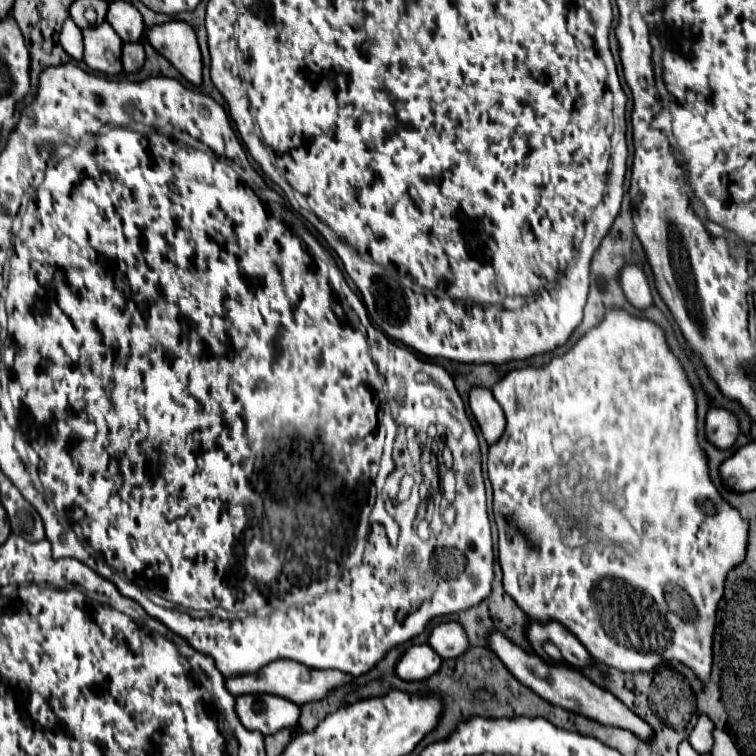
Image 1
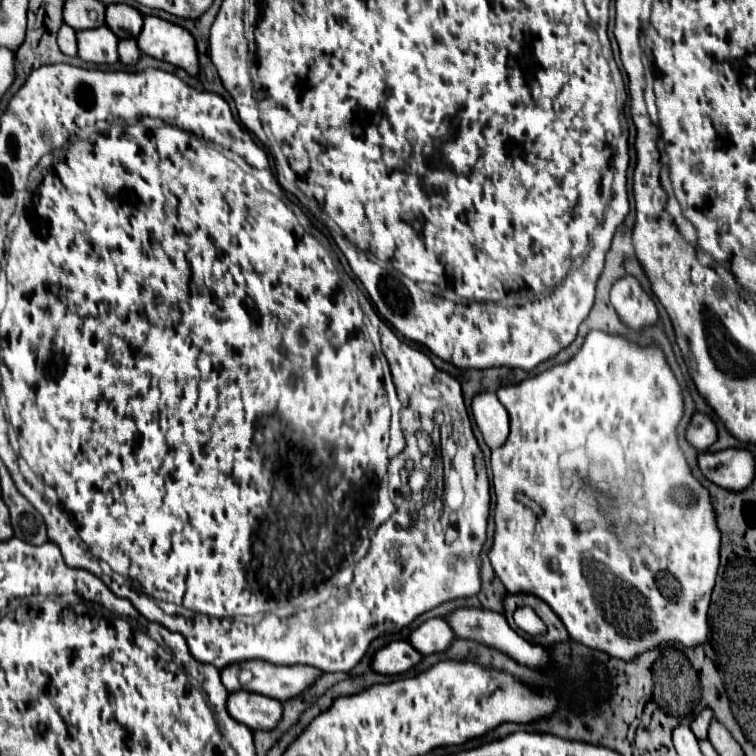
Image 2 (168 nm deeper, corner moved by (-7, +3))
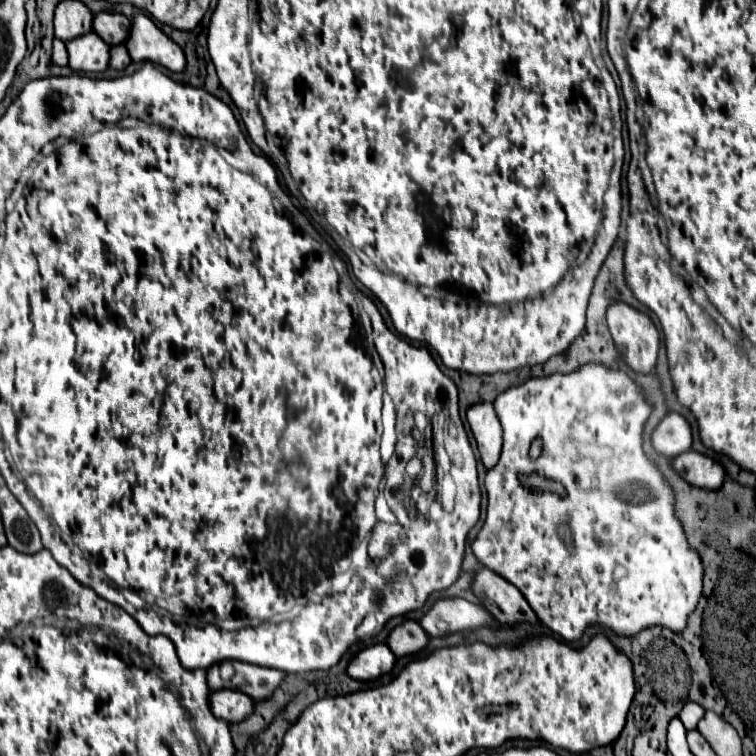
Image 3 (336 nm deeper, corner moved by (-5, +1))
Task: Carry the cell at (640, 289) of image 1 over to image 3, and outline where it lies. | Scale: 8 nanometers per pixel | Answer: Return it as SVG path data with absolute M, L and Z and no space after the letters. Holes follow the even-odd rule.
M615 300L607 308L607 324L625 362L635 372L651 372L655 368L661 342L653 320L627 302Z

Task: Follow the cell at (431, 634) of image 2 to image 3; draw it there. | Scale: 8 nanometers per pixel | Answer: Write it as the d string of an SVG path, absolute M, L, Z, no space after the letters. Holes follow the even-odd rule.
M405 620L389 634L387 646L393 650L395 656L407 656L423 650L427 642L429 642L429 634L421 628L421 624L413 620Z

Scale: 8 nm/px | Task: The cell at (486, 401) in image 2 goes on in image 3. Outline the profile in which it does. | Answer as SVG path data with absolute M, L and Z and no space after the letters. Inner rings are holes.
M481 402L481 404L473 404L467 410L467 420L475 436L481 460L489 470L499 460L503 446L503 428L499 424L499 416L491 402Z

